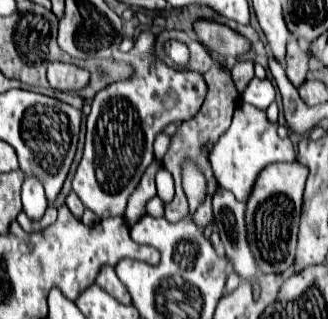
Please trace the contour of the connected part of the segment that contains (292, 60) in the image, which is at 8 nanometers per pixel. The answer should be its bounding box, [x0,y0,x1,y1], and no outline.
[287,37,309,87]

